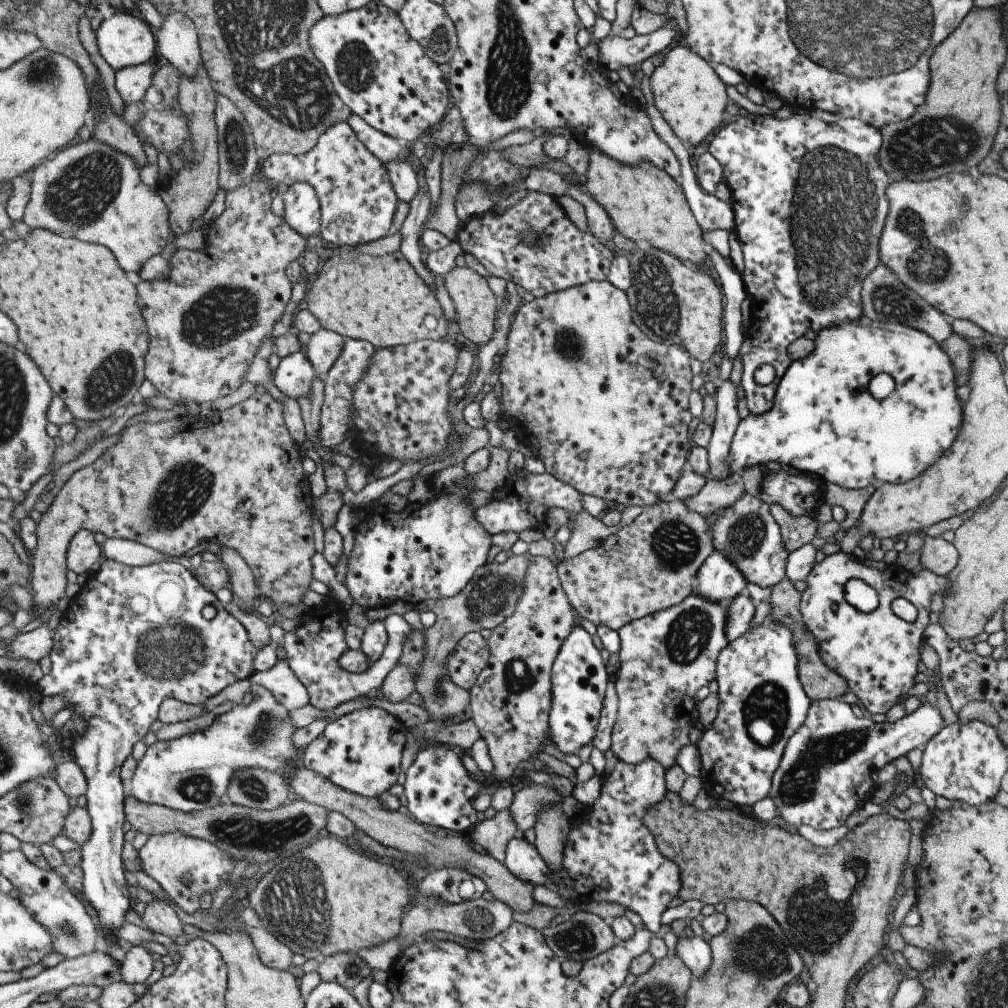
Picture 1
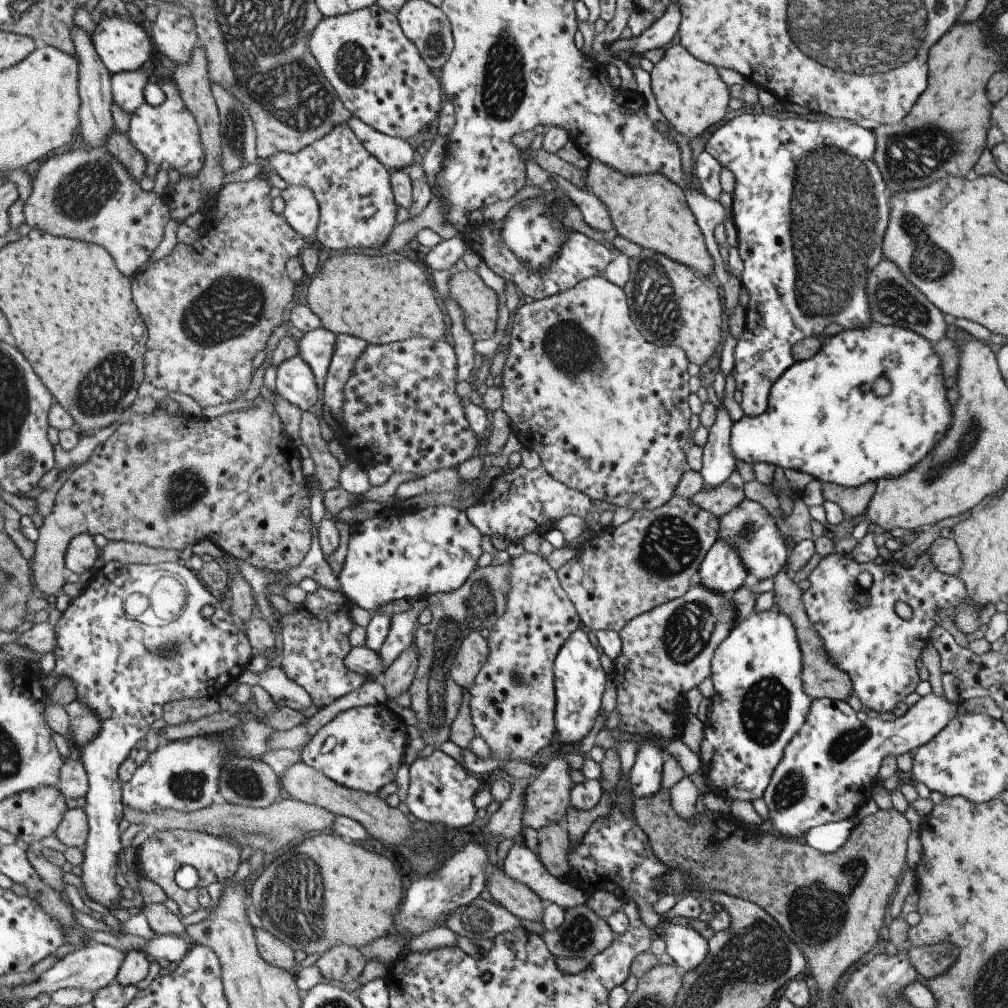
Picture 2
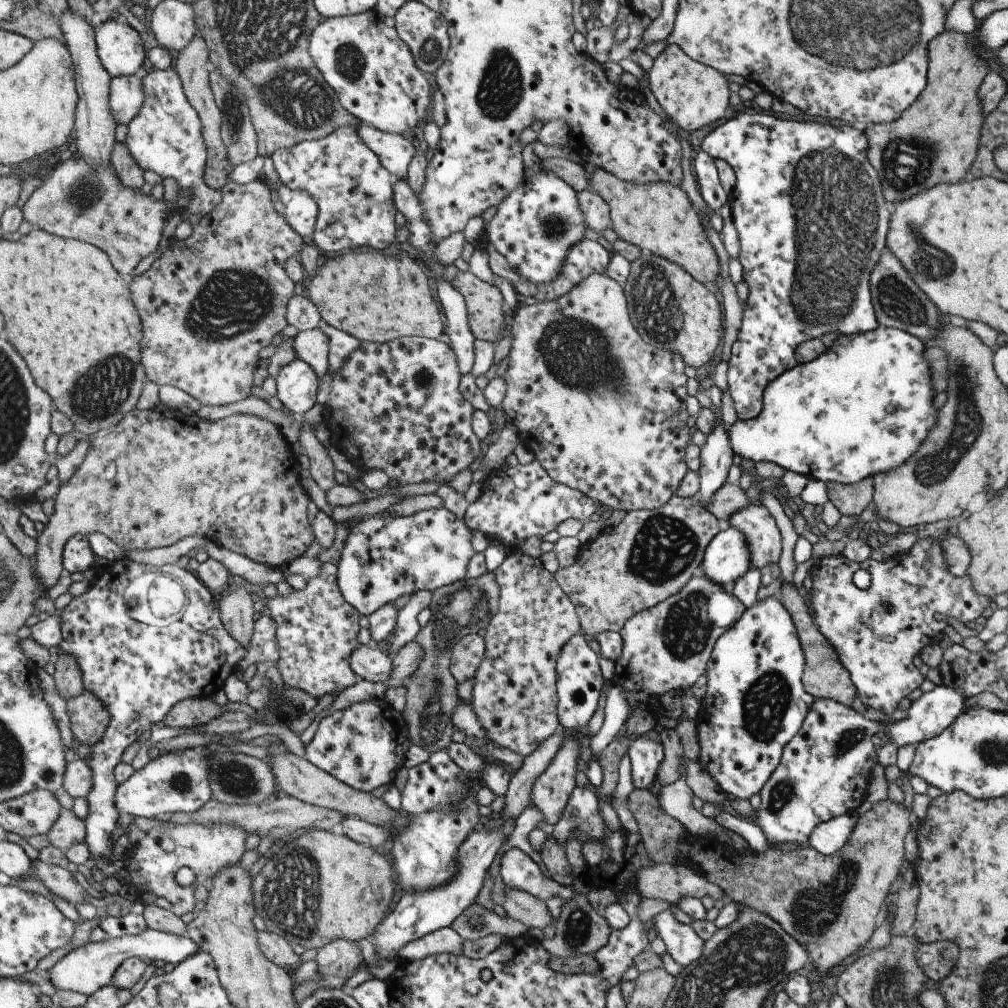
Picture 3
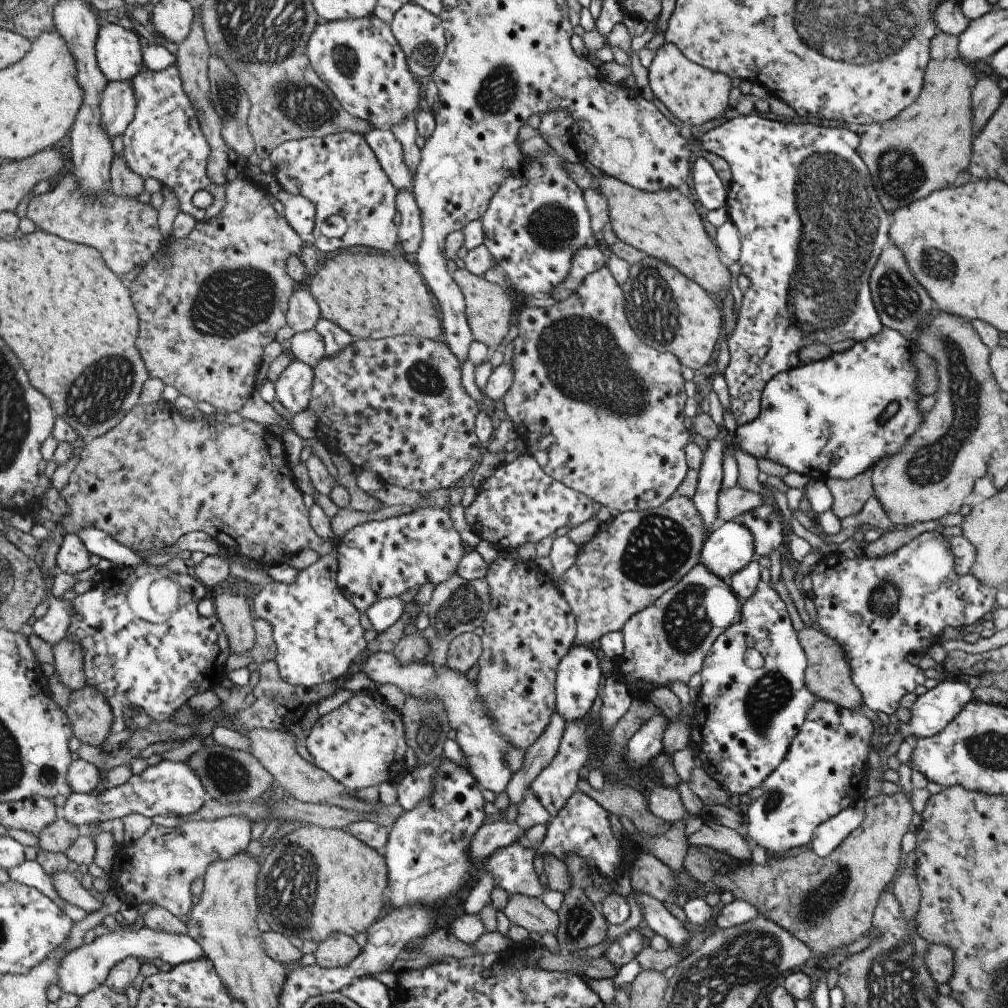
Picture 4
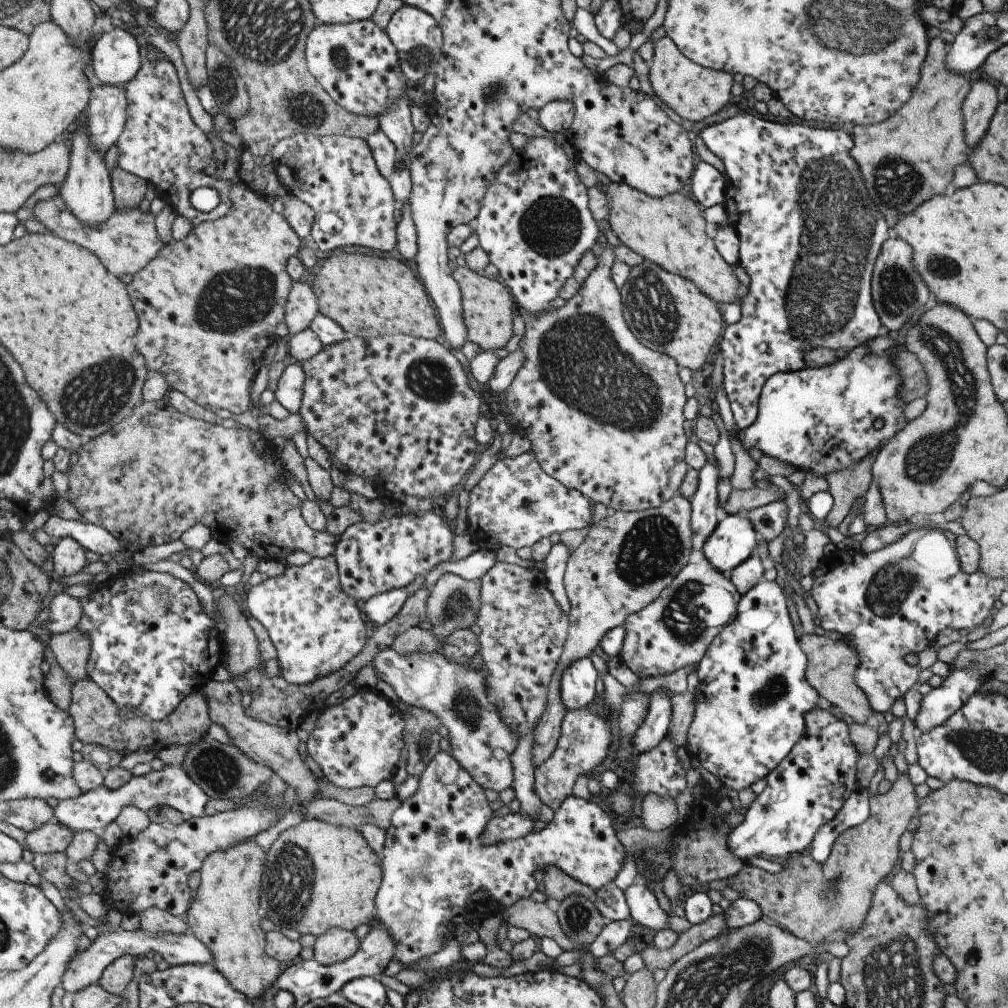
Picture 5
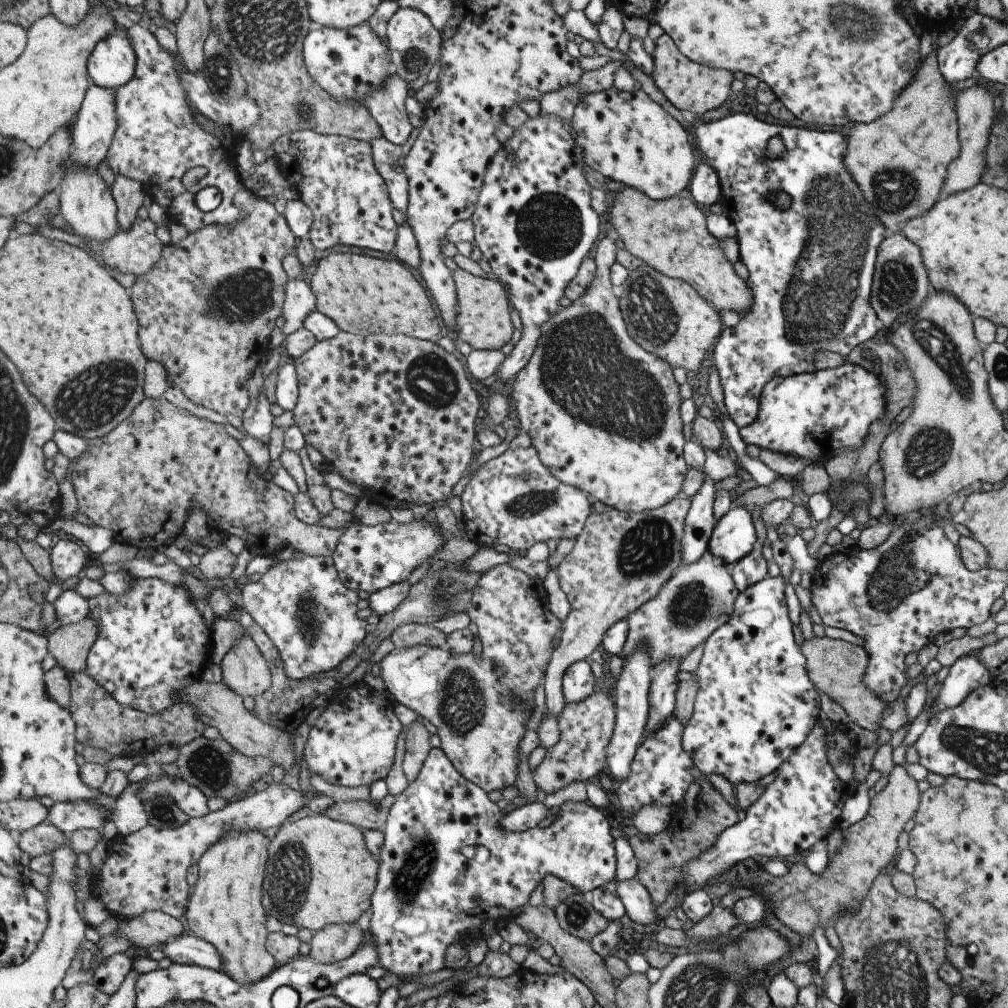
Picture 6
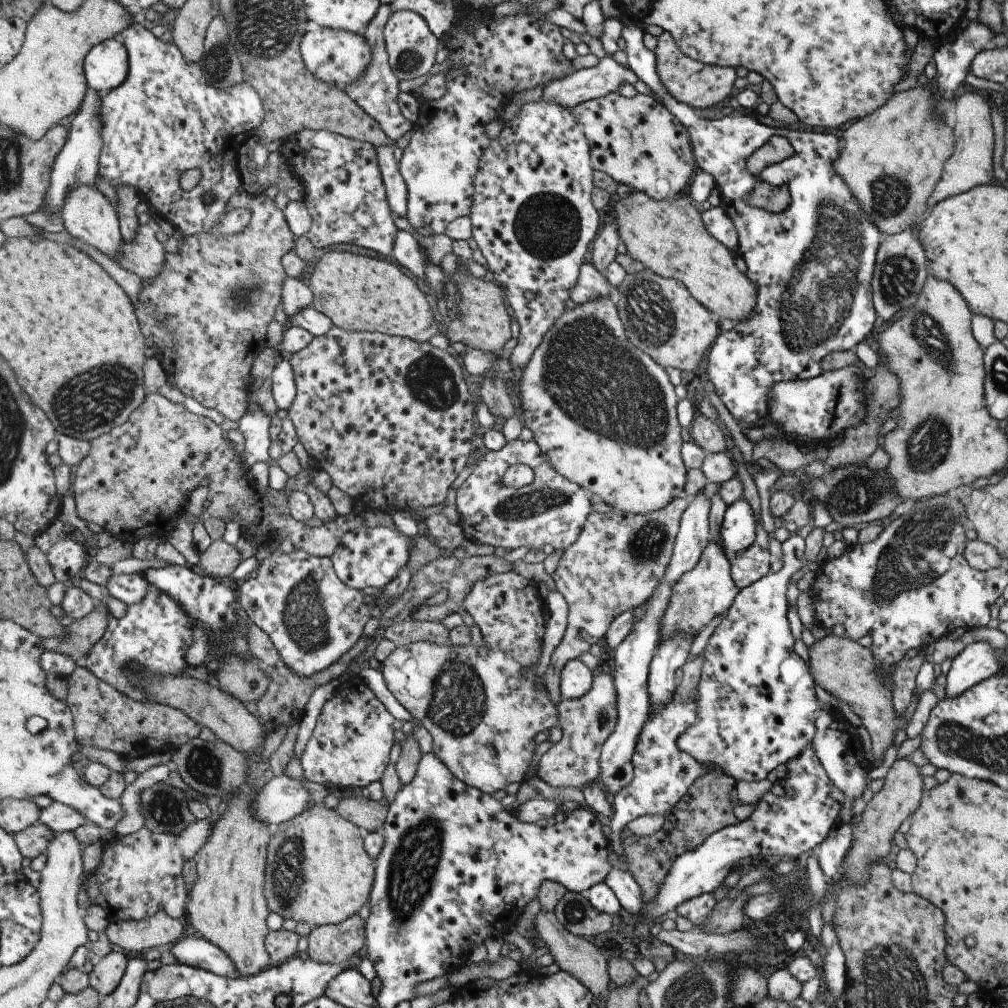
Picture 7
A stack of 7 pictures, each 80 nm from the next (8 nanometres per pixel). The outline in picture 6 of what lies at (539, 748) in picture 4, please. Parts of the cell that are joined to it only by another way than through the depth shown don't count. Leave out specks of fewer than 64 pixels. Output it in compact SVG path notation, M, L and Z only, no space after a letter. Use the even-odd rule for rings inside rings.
M679 494L659 508L638 513L610 509L596 514L592 510L573 548L557 563L558 583L570 609L544 672L542 685L547 710L536 734L545 750L551 748L560 735L557 719L566 705L561 690L565 669L574 662L588 660L612 624L651 600L675 574L680 566L680 540L689 505L690 500Z

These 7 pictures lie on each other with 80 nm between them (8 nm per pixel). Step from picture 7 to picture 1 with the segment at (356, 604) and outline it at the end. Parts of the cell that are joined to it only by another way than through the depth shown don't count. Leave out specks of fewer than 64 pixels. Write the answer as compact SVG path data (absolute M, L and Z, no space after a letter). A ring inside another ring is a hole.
M325 602L321 607L312 610L313 616L305 616L305 624L300 625L294 632L288 632L285 642L286 656L291 668L297 674L298 679L308 688L310 704L320 710L337 708L349 700L371 695L375 690L380 689L387 675L398 665L405 641L412 631L403 616L395 613L389 614L383 620L387 634L389 634L383 656L377 662L373 662L365 672L357 674L347 672L340 665L340 656L349 650L347 642L345 642L345 626L347 625L345 612L339 604L335 610L318 612L320 608L325 608L327 605L328 602ZM323 614L327 614L327 616L323 616Z

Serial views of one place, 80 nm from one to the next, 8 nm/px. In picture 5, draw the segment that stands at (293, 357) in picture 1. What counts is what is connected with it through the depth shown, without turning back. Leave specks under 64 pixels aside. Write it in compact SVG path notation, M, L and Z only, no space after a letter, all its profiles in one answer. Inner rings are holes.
M303 362L288 365L280 376L276 400L290 413L298 413L304 403L304 386L307 380Z

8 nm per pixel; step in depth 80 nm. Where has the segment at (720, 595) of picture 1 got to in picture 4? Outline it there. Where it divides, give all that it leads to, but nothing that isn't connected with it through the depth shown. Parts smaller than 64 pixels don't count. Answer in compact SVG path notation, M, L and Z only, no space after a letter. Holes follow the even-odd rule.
M727 521L719 529L710 532L706 536L700 550L700 556L702 564L705 565L709 572L712 572L721 580L729 578L754 559L751 533L737 522Z

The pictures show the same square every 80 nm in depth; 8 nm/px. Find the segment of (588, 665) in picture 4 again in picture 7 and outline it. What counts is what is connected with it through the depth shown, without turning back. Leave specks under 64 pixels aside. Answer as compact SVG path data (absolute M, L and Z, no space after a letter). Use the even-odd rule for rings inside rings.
M579 659L566 662L559 673L563 700L573 700L583 696L591 688L593 677L594 673Z

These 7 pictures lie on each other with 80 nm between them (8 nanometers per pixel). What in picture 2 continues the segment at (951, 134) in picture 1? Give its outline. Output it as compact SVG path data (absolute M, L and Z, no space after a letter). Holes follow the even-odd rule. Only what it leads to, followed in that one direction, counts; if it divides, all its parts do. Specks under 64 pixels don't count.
M975 19L973 22L966 23L963 21L957 21L953 26L939 39L932 47L929 47L926 63L928 66L928 75L926 78L925 90L918 96L917 104L909 110L909 116L904 116L905 120L901 119L899 122L891 125L880 125L873 130L875 138L877 138L877 148L875 148L875 154L873 154L873 162L875 166L879 168L881 178L885 180L885 186L889 192L897 192L901 188L923 188L925 184L931 184L933 180L939 180L947 174L953 174L953 176L965 176L969 168L973 168L977 162L979 155L986 146L986 134L990 127L990 110L992 109L992 102L986 95L987 81L992 77L995 71L999 71L1002 67L1001 55L996 52L985 40L985 32L989 31L990 26L985 26L981 19Z

